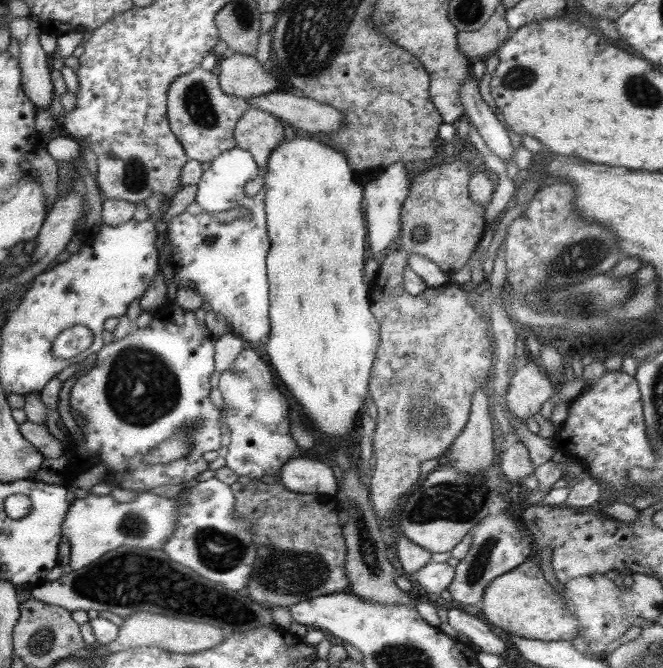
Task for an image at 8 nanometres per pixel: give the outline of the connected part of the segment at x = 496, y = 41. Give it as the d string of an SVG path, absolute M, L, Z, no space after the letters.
M500 3L481 29L458 31L456 38L459 49L466 56L485 59L496 53L499 46L508 38L508 23L504 5Z

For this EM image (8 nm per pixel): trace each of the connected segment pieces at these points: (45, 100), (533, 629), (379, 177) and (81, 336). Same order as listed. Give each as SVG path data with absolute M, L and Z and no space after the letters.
M30 14L10 18L7 28L20 44L19 67L23 91L36 107L48 110L56 89L51 79L50 56L39 43L39 22Z
M524 561L515 569L493 578L492 582L486 587L482 601L484 607L480 615L486 618L491 626L502 628L508 634L545 642L572 641L577 638L577 618L565 607L563 596L544 579L540 566L532 561Z
M392 164L384 172L379 172L363 188L363 213L368 234L368 244L374 256L378 256L400 236L400 208L408 196L409 182L405 164Z
M77 324L60 332L52 343L51 351L56 358L68 360L90 348L92 343L93 332L87 326Z

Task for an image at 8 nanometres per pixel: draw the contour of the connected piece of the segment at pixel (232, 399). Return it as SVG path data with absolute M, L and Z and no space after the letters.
M245 348L234 359L232 366L219 378L218 389L228 404L223 420L230 429L230 445L227 446L226 466L240 476L259 479L261 476L279 476L281 466L290 458L298 458L305 450L296 445L290 435L290 403L278 391L274 376L266 363L254 350Z

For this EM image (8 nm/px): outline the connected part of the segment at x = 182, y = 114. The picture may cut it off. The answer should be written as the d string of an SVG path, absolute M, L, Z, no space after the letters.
M202 67L176 78L167 92L167 117L188 159L212 163L222 152L234 147L233 132L238 119L250 107L248 101L226 94L220 88L219 76Z

